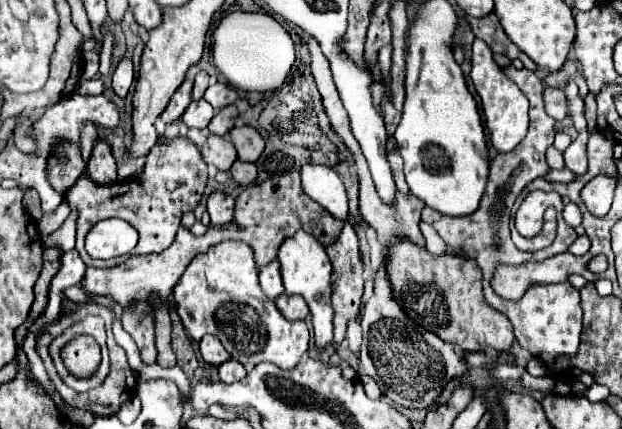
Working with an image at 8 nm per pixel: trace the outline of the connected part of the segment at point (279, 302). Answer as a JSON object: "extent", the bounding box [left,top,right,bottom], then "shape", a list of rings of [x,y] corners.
{"extent":[275,293,309,321],"shape":[[[283,293],[279,299],[275,299],[275,305],[287,321],[299,321],[299,319],[305,319],[309,315],[309,307],[301,295],[289,297]]]}

